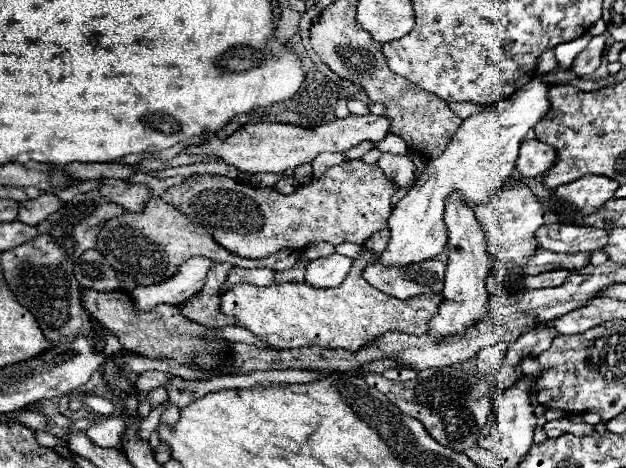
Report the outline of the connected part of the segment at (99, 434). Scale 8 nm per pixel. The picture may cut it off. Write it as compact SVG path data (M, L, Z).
M112 416L112 418L104 418L102 422L94 422L86 436L96 444L96 446L106 446L106 448L118 448L120 446L120 436L124 432L124 428L130 424L132 420L120 418L120 416Z

